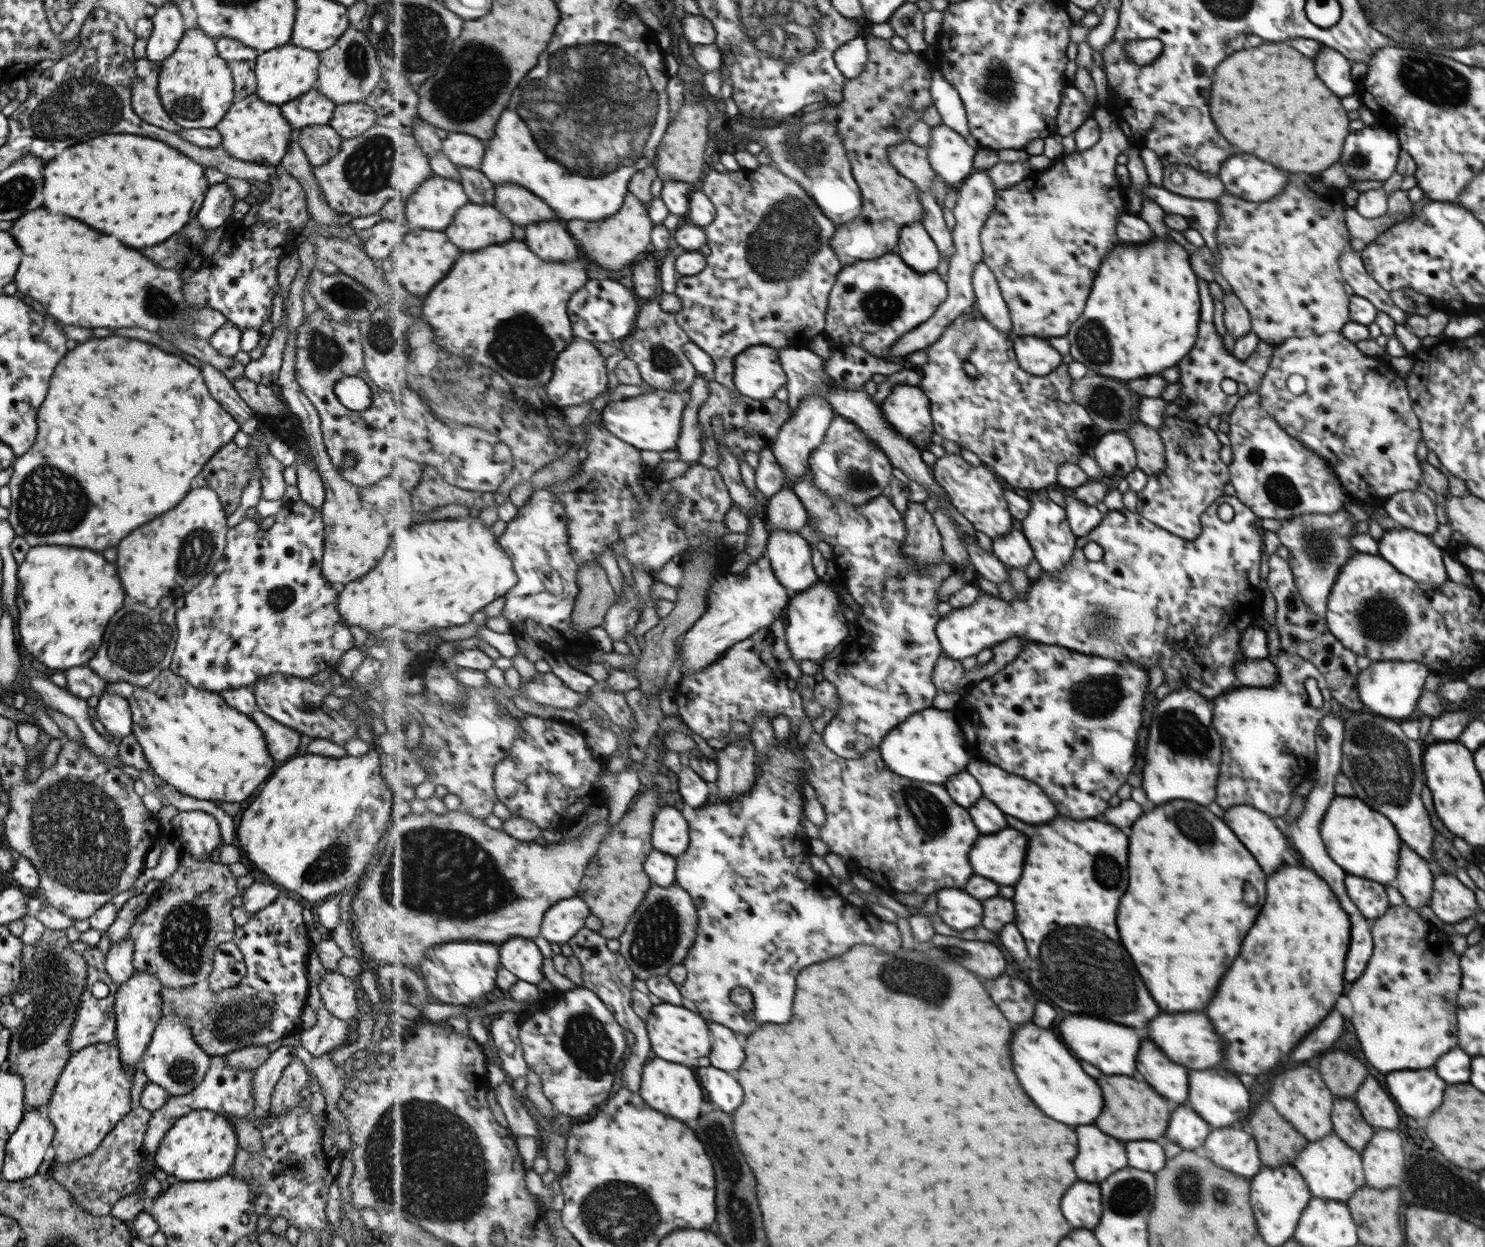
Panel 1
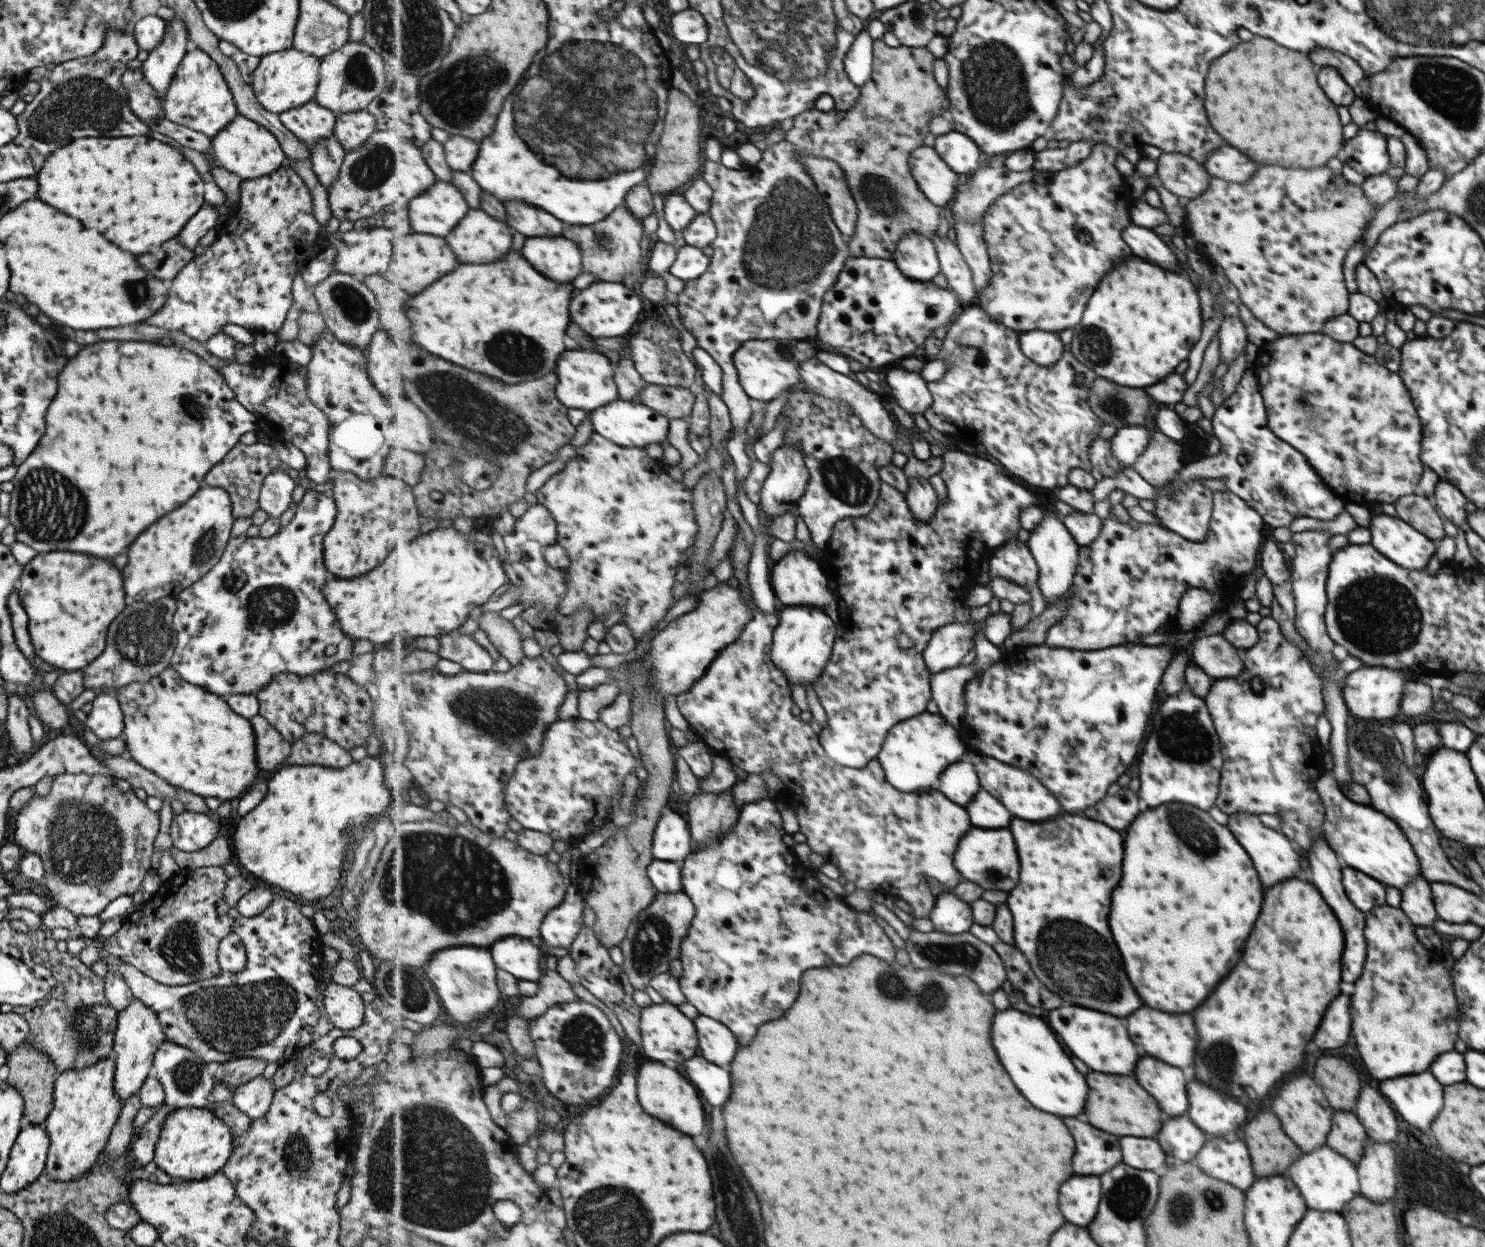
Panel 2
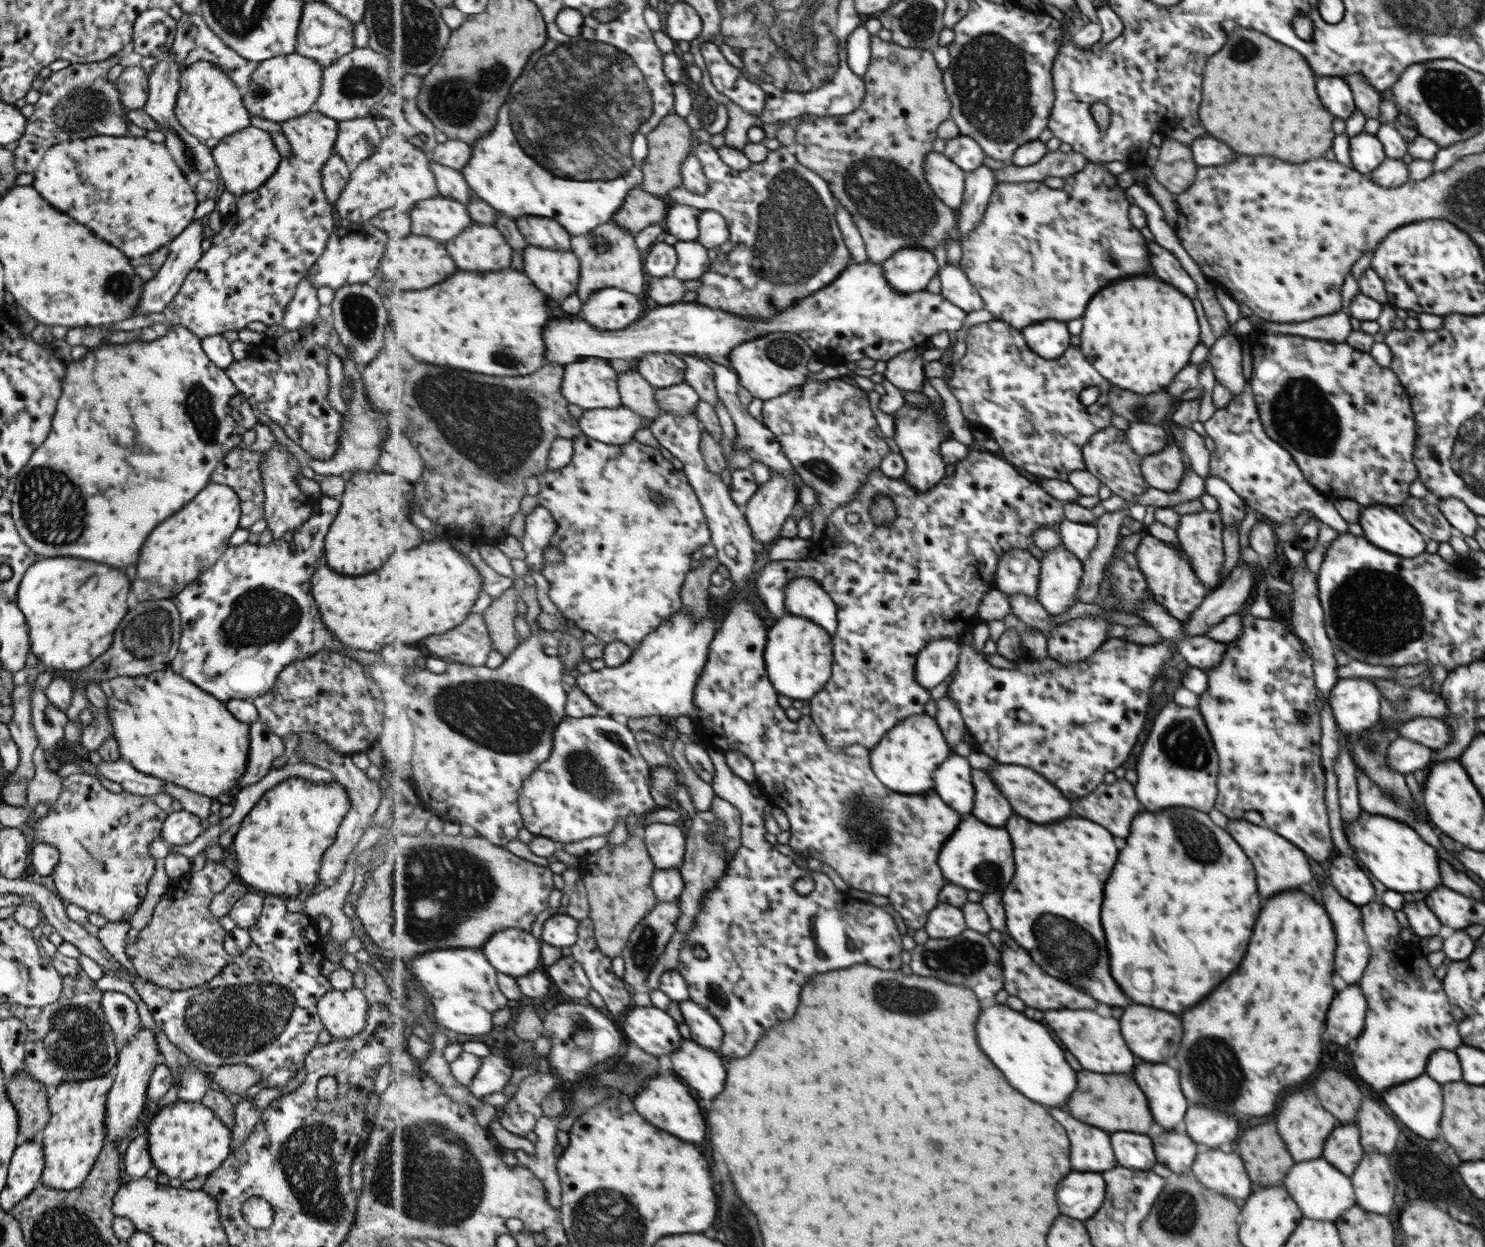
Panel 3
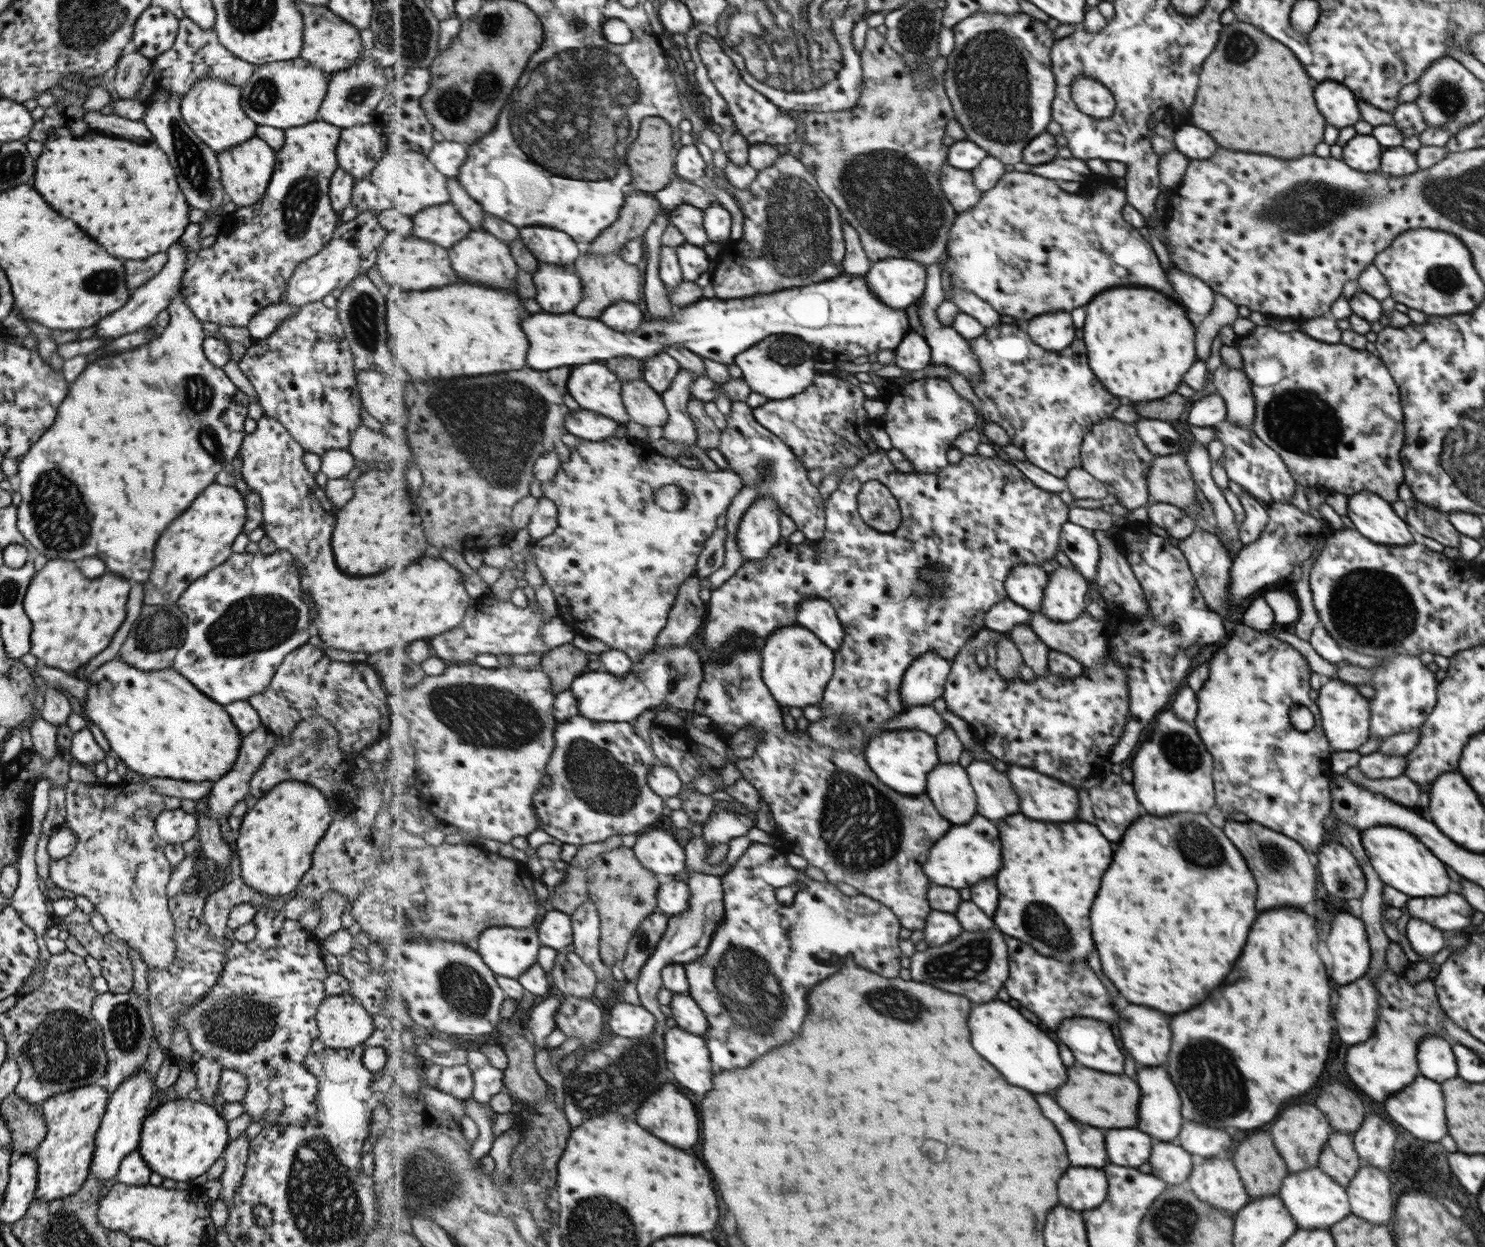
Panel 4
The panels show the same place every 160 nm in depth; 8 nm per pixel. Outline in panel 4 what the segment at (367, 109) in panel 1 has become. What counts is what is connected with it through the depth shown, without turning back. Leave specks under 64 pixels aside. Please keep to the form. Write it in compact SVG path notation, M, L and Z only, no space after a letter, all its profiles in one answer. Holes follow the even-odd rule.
M369 123L340 129L335 154L339 167L353 178L363 178L381 158L384 146Z

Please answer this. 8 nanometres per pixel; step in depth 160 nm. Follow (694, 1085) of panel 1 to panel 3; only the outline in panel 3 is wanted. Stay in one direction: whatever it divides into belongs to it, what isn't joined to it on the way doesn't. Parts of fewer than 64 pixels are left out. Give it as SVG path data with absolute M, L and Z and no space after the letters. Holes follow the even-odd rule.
M659 1074L657 1078L646 1084L647 1088L641 1090L641 1094L635 1098L637 1110L649 1118L655 1126L661 1126L661 1130L669 1130L671 1134L677 1134L677 1138L685 1138L685 1142L703 1142L707 1136L707 1124L705 1116L691 1094L691 1090L673 1074Z

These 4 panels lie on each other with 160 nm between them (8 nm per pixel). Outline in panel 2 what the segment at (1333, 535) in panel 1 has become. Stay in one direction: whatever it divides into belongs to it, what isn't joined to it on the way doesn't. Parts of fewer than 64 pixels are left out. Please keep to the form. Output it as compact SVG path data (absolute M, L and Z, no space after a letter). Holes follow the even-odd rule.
M1304 530L1291 533L1289 542L1293 544L1294 556L1290 558L1292 566L1292 590L1295 598L1296 626L1298 633L1328 663L1335 661L1331 655L1333 641L1324 625L1324 613L1327 611L1327 578L1330 561L1334 551L1328 545L1330 532L1324 530Z

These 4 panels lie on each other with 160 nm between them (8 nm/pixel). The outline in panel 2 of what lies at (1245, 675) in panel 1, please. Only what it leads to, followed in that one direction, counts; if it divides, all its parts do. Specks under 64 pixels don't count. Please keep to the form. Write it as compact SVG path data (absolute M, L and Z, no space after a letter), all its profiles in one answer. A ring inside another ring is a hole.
M1220 633L1209 636L1200 634L1196 637L1195 646L1185 649L1185 652L1192 656L1191 663L1213 679L1233 678L1242 674L1239 670L1244 670L1244 651L1244 649L1236 649L1231 646Z

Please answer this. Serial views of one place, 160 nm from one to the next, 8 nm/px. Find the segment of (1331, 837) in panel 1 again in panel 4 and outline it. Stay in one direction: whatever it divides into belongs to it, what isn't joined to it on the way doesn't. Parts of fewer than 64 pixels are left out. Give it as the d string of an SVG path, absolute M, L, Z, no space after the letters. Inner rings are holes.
M1372 826L1360 832L1360 843L1380 881L1405 896L1441 896L1449 890L1449 876L1445 866L1421 842L1417 842L1412 833L1395 826Z

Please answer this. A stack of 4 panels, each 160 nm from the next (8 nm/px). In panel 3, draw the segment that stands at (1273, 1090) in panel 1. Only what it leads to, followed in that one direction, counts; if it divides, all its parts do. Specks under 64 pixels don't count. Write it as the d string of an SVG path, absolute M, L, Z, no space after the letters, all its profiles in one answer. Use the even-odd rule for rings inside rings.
M1312 1088L1295 1090L1281 1100L1281 1106L1277 1106L1276 1129L1281 1134L1281 1138L1283 1138L1295 1163L1312 1161L1323 1156L1325 1138L1335 1128L1335 1118L1329 1114L1329 1111L1325 1112L1319 1106L1315 1096L1316 1092Z

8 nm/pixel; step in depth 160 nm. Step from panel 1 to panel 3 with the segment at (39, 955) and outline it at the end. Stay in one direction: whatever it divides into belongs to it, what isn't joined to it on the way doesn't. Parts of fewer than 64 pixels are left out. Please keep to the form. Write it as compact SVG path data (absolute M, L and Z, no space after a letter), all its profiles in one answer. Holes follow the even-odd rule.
M22 1068L17 1070L5 1085L7 1098L12 1102L18 1116L16 1136L19 1136L19 1139L16 1146L38 1139L39 1132L50 1117L47 1102L49 1088L32 1079Z

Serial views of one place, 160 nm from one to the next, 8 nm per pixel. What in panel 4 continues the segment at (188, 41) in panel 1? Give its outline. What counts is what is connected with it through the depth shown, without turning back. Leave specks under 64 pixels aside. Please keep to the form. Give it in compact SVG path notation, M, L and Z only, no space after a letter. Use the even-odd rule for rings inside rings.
M205 77L197 79L180 99L178 106L182 121L215 153L256 135L256 124L241 110L240 87Z

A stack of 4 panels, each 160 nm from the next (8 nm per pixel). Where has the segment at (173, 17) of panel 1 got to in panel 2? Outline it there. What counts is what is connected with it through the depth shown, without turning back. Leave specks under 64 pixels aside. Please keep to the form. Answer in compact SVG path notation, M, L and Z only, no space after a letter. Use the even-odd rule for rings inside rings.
M179 18L165 21L165 30L159 44L148 52L139 68L144 81L157 92L163 102L167 87L186 51L188 35Z

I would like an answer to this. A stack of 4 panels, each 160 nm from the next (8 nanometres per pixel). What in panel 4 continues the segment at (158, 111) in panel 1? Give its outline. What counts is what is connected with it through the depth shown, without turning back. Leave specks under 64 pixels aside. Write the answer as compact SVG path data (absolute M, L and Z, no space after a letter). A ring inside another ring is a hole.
M137 51L121 55L114 65L115 77L111 83L119 99L135 99L141 90L141 82L151 69L152 60Z

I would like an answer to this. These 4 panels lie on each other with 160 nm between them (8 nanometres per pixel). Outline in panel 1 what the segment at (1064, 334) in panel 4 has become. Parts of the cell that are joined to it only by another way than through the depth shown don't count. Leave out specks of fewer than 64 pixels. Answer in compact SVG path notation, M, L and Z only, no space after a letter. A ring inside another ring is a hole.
M1015 336L1014 342L1020 366L1035 376L1047 377L1061 364L1062 356L1047 339Z

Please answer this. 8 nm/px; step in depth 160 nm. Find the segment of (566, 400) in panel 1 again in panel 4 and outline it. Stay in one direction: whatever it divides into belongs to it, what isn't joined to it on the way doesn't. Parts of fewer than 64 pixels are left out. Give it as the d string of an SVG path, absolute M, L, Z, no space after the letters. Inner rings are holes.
M603 362L603 364L575 368L569 378L568 393L581 409L592 410L625 425L631 420L624 403L623 386L623 382L615 375L615 372L609 370Z

